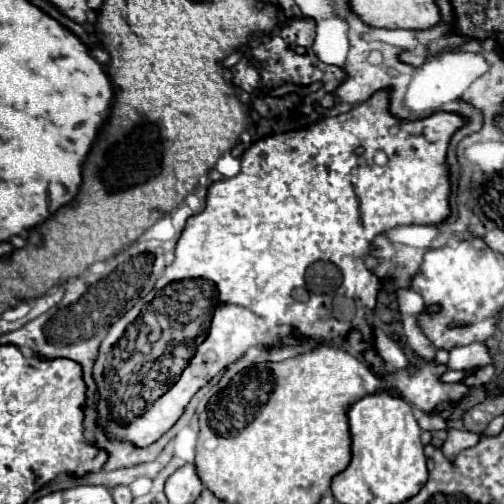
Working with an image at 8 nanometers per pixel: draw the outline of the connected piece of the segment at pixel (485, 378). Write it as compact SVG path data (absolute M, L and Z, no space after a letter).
M487 366L485 370L477 370L477 372L473 372L473 376L465 382L465 384L473 384L473 386L483 386L483 384L487 384L489 380L491 380L491 376L493 376L493 366Z

